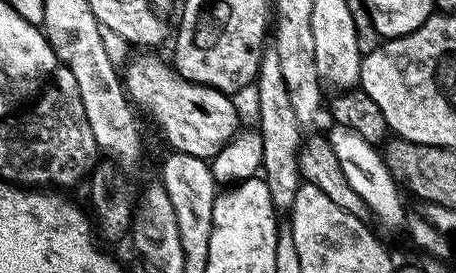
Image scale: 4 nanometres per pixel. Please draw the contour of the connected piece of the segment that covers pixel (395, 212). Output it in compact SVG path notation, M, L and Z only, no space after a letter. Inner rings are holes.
M334 124L330 126L326 137L334 151L334 156L345 173L346 180L353 185L354 192L362 196L366 206L370 208L375 221L379 221L386 228L403 227L408 218L402 198L399 195L399 183L390 173L383 155L371 142L364 141L357 133L350 131L344 125Z

